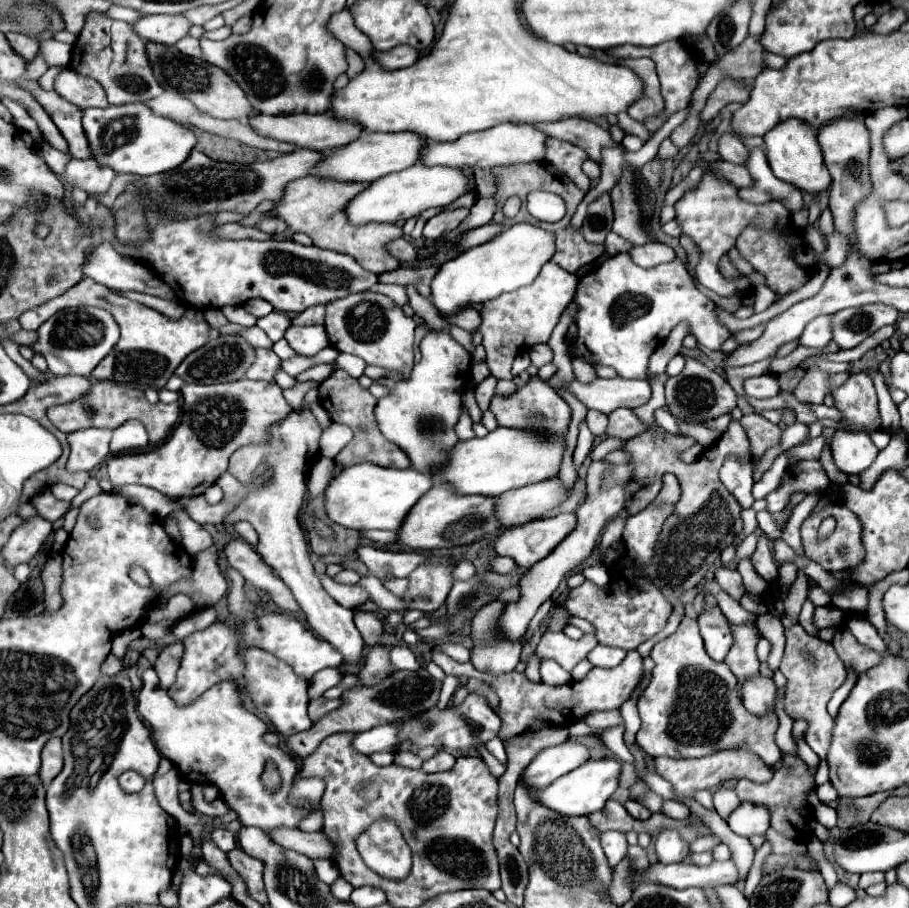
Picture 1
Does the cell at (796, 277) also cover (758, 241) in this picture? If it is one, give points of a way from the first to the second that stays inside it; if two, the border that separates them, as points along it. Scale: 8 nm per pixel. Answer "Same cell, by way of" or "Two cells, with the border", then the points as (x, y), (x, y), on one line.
Same cell, by way of (778, 258)

